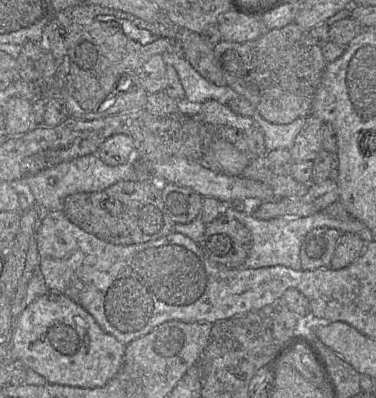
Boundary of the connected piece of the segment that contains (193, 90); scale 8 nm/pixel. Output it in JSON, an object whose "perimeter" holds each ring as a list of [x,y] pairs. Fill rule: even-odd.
{"perimeter":[[[165,52],[161,55],[166,64],[172,64],[176,69],[185,91],[185,99],[178,101],[178,112],[199,118],[199,106],[207,100],[216,100],[226,104],[231,99],[243,97],[227,85],[217,86],[205,79],[182,53]]]}

